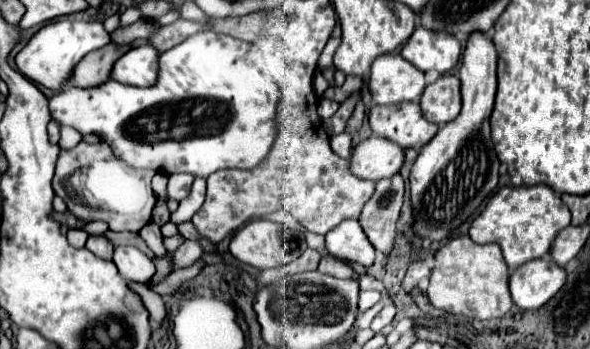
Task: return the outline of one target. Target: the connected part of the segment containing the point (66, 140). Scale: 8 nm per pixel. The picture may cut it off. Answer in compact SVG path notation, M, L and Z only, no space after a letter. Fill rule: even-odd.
M62 127L60 143L58 143L62 149L72 149L72 147L76 147L80 141L82 141L82 135L80 135L78 131L74 131L72 127Z

